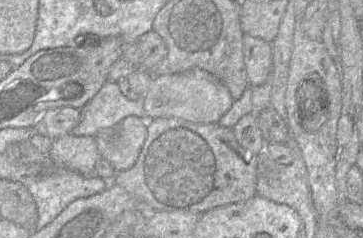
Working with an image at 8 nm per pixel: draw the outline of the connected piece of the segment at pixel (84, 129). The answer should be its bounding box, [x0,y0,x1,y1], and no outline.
[71,80,148,136]

